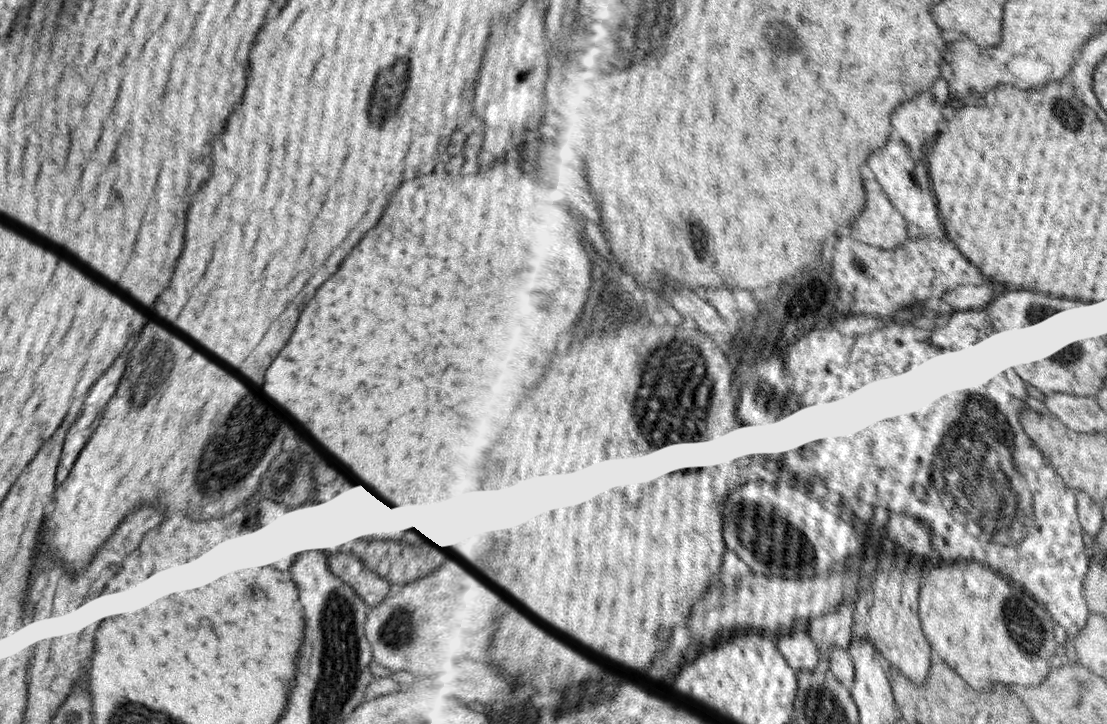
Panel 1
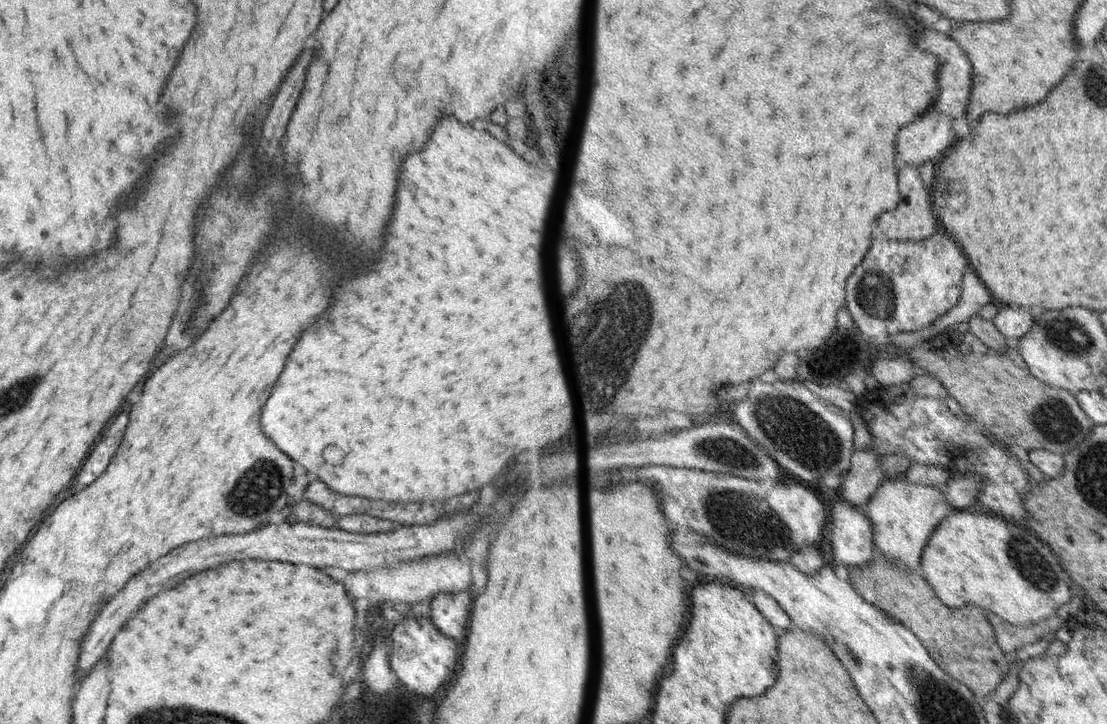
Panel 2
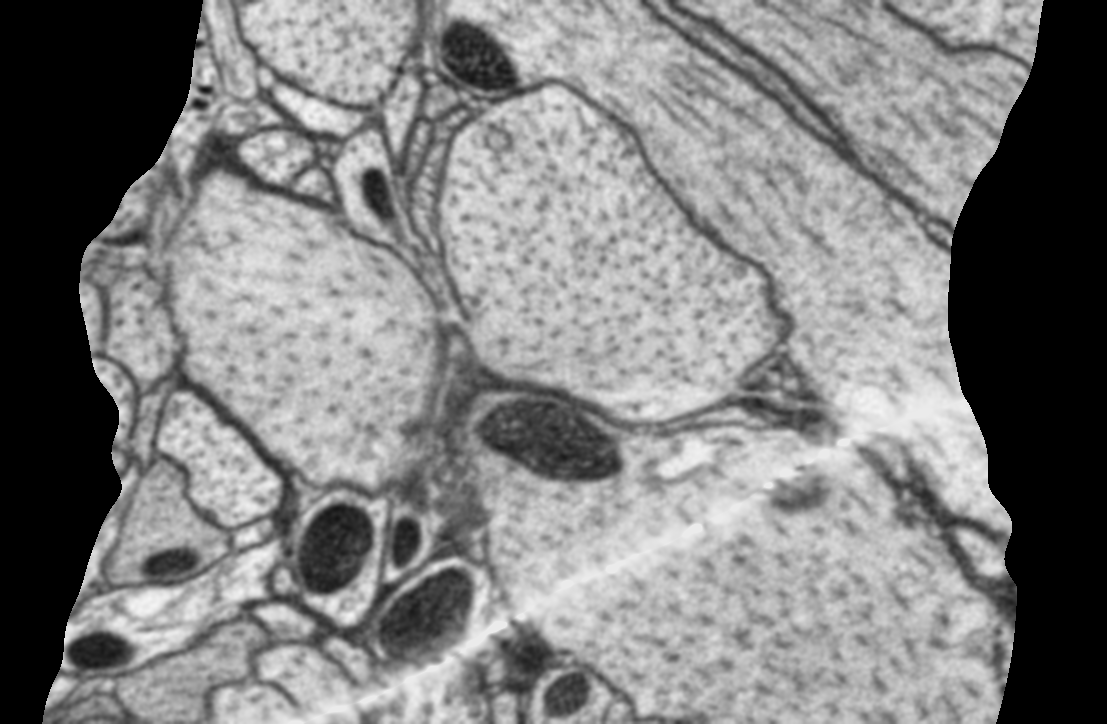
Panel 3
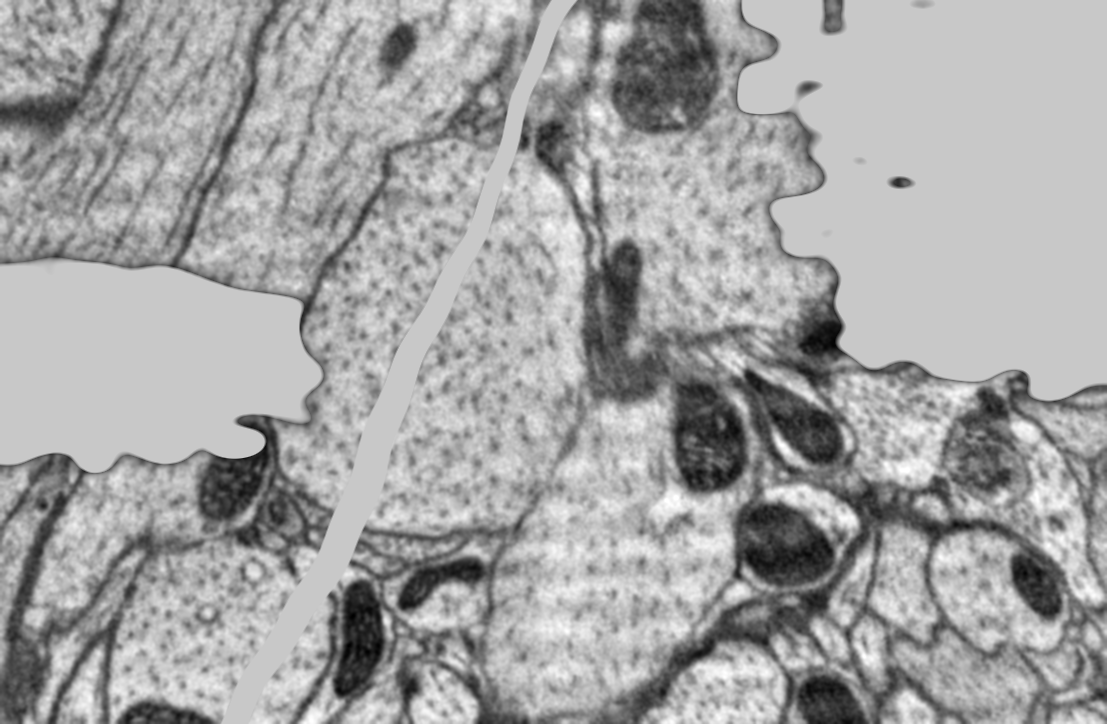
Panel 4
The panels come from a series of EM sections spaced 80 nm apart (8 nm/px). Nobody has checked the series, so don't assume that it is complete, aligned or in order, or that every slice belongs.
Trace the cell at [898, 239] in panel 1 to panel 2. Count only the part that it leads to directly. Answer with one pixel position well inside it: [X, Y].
[914, 218]

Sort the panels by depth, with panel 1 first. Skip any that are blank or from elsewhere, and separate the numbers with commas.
1, 4, 3, 2

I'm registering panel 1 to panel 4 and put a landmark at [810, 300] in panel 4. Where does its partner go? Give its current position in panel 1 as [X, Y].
[807, 269]

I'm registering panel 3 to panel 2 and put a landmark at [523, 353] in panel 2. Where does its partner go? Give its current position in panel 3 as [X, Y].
[573, 323]

